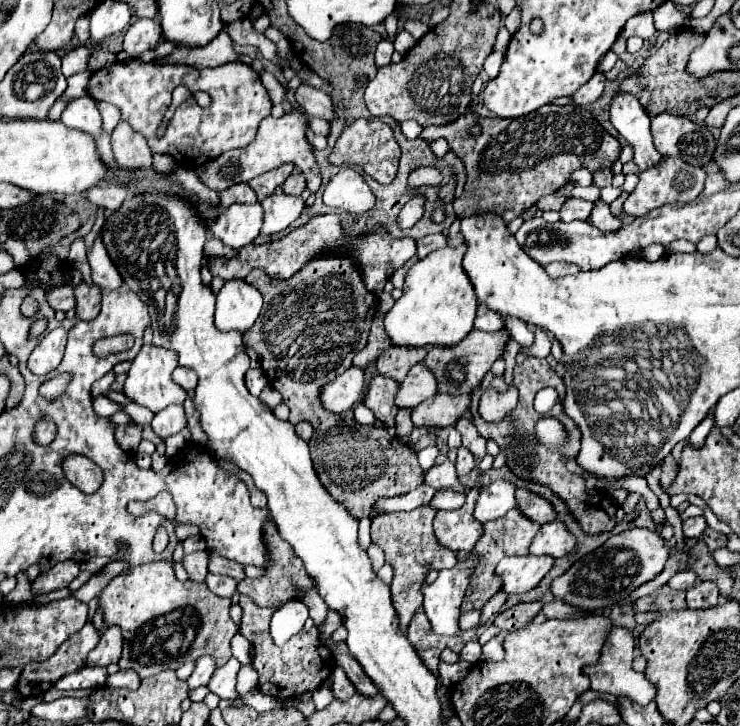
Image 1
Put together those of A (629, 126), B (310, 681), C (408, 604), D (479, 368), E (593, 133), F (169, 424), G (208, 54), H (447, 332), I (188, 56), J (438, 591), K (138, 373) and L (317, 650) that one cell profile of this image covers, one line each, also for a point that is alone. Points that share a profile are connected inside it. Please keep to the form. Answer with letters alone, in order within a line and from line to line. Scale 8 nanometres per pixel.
A
B L
C
D
E
F
G I
H
J
K

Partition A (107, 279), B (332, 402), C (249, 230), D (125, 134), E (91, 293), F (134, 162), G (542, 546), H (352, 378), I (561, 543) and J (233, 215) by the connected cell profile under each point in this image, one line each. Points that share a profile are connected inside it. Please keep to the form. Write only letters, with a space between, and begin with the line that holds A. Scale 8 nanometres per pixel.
A
B H
C J
D F
E
G I

